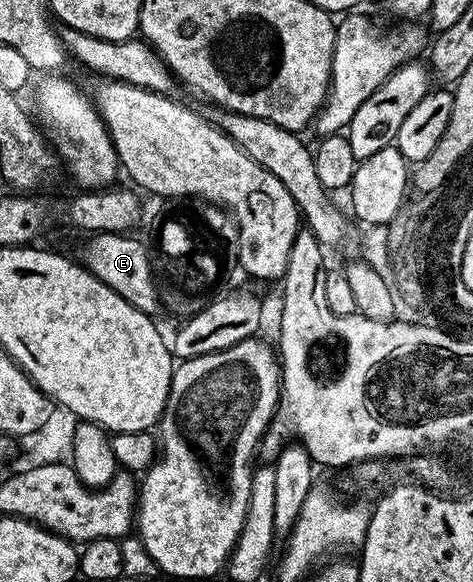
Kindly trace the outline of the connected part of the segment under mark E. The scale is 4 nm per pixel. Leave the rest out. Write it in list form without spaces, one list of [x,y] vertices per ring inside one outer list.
[[[127,233],[123,234],[92,234],[89,242],[84,246],[83,265],[102,284],[106,284],[115,292],[120,294],[122,300],[134,304],[143,314],[155,315],[156,309],[161,309],[160,291],[156,284],[156,275],[152,272],[152,260],[150,250],[136,238],[128,238]]]

